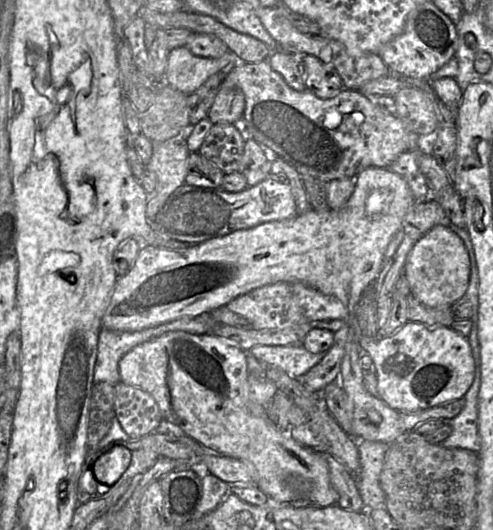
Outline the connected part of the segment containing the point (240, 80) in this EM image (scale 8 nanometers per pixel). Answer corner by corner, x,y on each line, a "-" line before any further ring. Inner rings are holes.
267,61
237,62
225,75
221,86
237,86
245,96
245,109
241,127
271,154
291,164
300,175
310,175
329,183
335,179
356,178
368,167
388,168
402,153
418,148
420,135
408,129
397,115
381,110
360,92
344,88
338,95
321,99
310,90
297,91
274,71

